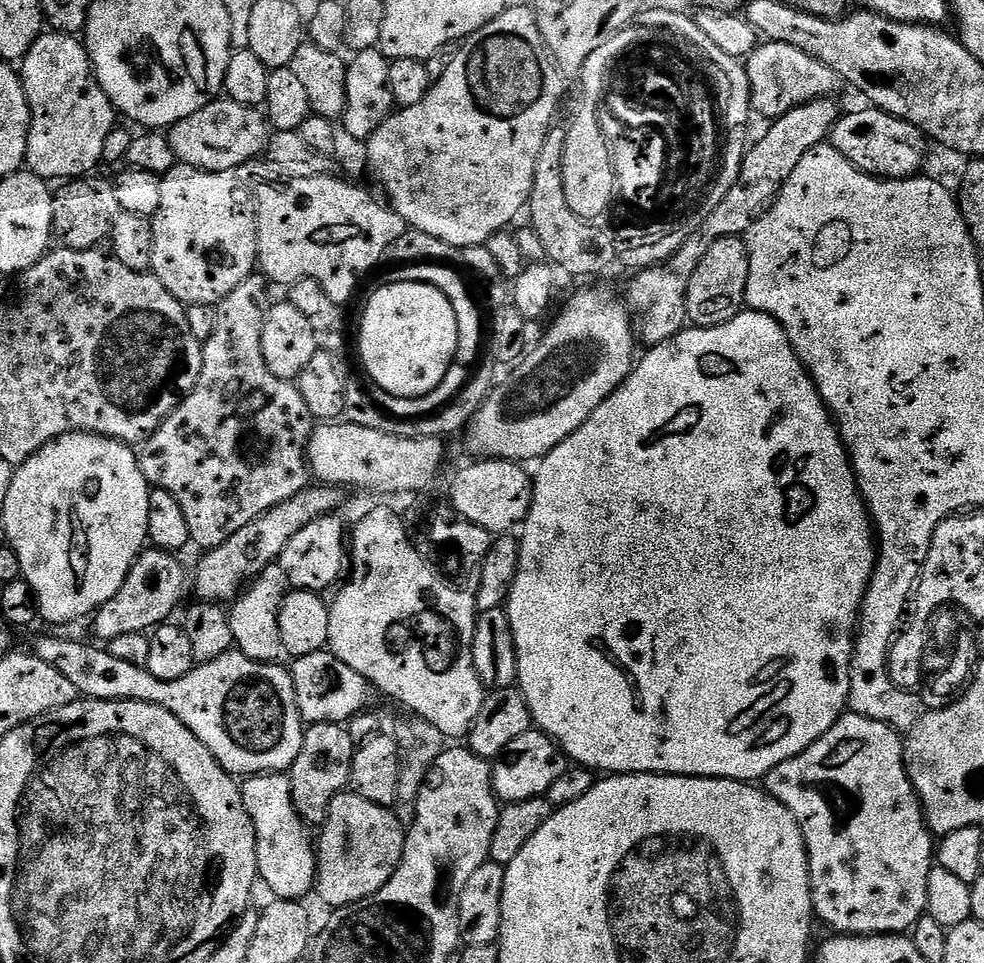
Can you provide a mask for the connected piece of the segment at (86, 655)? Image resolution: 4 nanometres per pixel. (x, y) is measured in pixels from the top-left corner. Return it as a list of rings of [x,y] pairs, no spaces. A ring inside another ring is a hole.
[[[40,636],[33,642],[31,651],[42,662],[54,666],[72,682],[81,697],[89,700],[141,700],[170,710],[214,754],[214,758],[233,777],[247,778],[265,772],[287,773],[298,758],[304,741],[305,723],[300,718],[298,702],[294,694],[291,671],[283,663],[263,664],[246,658],[239,650],[233,650],[205,664],[197,664],[182,678],[163,680],[154,678],[147,667],[139,668],[130,662],[122,662],[108,652],[107,647],[91,648],[80,640],[59,640],[56,636]]]

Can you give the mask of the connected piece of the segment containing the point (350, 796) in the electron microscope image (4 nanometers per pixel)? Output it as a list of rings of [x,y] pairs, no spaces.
[[[345,790],[330,802],[328,816],[319,829],[320,840],[315,845],[316,850],[316,886],[315,891],[329,904],[329,909],[345,908],[348,904],[358,902],[362,898],[370,898],[394,874],[398,862],[402,858],[405,825],[400,823],[392,808],[383,808],[374,802],[366,802],[366,798],[357,796],[351,790]]]

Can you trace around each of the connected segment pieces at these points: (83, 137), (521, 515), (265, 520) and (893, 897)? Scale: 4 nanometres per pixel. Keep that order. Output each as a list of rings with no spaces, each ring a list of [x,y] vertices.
[[[59,30],[45,31],[36,37],[30,50],[24,55],[18,75],[24,84],[28,109],[32,115],[24,155],[27,171],[41,176],[46,182],[67,182],[95,173],[96,167],[101,167],[104,158],[106,138],[112,129],[117,127],[118,113],[112,106],[112,99],[96,81],[96,73],[92,70],[92,59],[88,57],[87,47],[75,35]]]
[[[480,458],[468,464],[452,480],[452,508],[461,521],[482,526],[493,534],[519,529],[532,509],[533,477],[515,460]]]
[[[309,486],[303,488],[294,498],[274,506],[269,512],[262,513],[254,522],[242,526],[238,534],[226,538],[222,546],[209,548],[196,564],[196,596],[200,602],[231,602],[240,595],[249,582],[256,579],[257,574],[266,566],[279,561],[282,550],[310,522],[319,516],[327,516],[337,511],[340,496],[332,486]]]
[[[851,710],[845,711],[834,722],[834,726],[830,730],[826,730],[826,734],[822,734],[822,738],[818,738],[812,743],[809,748],[802,750],[802,754],[798,754],[794,758],[790,758],[786,762],[782,762],[778,766],[774,766],[774,770],[770,770],[768,775],[763,777],[763,787],[773,796],[778,802],[782,802],[782,806],[786,806],[786,810],[790,810],[790,814],[794,814],[794,818],[800,824],[800,829],[804,835],[804,845],[808,851],[808,867],[810,869],[810,882],[812,883],[812,911],[824,924],[829,924],[836,934],[843,934],[846,936],[886,936],[889,934],[904,934],[909,930],[915,928],[916,923],[920,921],[920,917],[925,915],[928,910],[928,895],[926,894],[926,886],[930,882],[930,874],[934,867],[934,837],[928,830],[928,821],[924,819],[924,806],[920,803],[920,795],[914,790],[914,786],[908,777],[908,771],[904,765],[904,742],[901,733],[896,729],[890,727],[888,724],[878,722],[874,718],[866,718],[859,716],[858,713]]]

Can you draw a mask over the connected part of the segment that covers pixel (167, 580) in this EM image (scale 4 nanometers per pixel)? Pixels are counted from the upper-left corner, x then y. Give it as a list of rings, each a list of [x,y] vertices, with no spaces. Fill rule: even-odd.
[[[148,548],[141,553],[122,589],[93,615],[94,632],[102,639],[99,641],[107,642],[123,634],[147,633],[171,617],[186,590],[186,572],[179,560],[177,555],[160,549]]]

